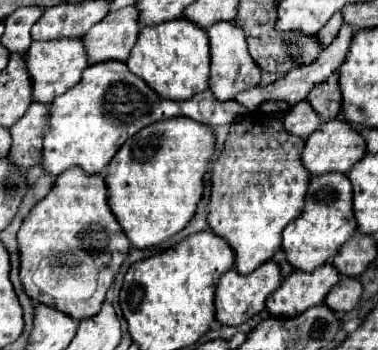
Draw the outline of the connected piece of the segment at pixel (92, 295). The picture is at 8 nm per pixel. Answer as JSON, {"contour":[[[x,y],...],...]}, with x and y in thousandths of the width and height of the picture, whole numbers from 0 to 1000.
{"contour":[[[212,477],[180,483],[143,517],[132,551],[106,580],[95,580],[95,591],[63,626],[48,660],[53,797],[69,837],[90,860],[148,877],[201,911],[228,911],[265,889],[280,831],[302,809],[302,791],[344,717],[344,689],[291,603],[280,551],[286,534],[270,500],[233,500]]]}

